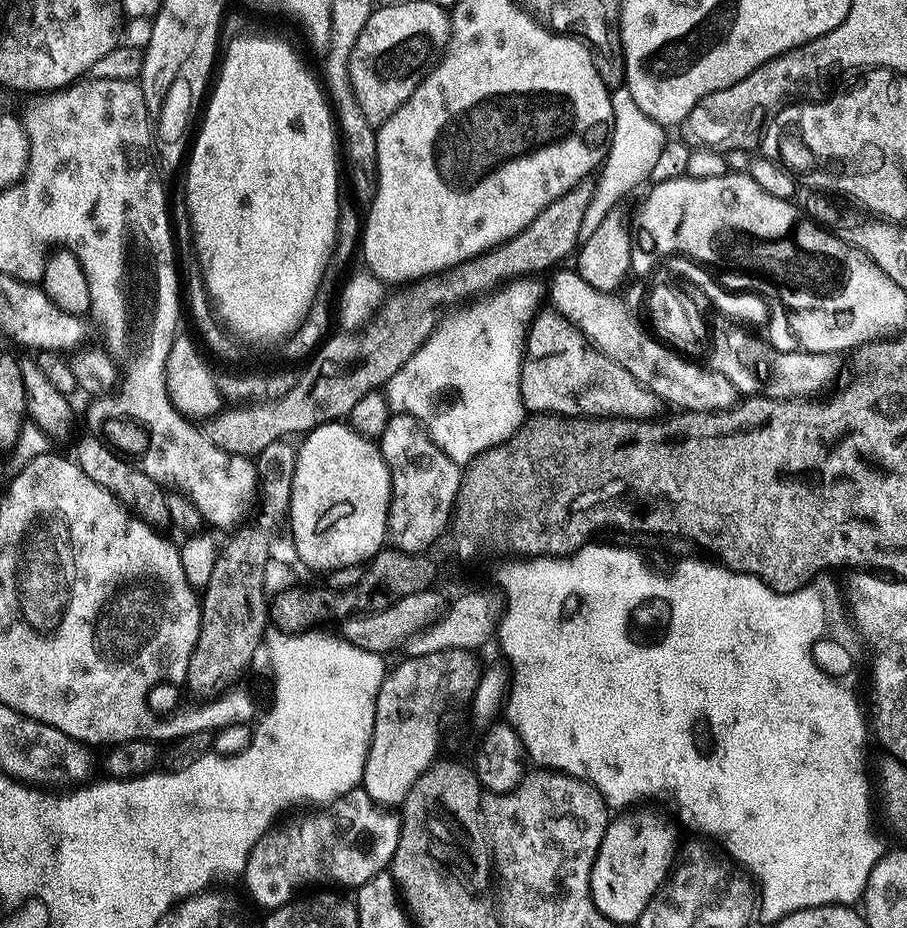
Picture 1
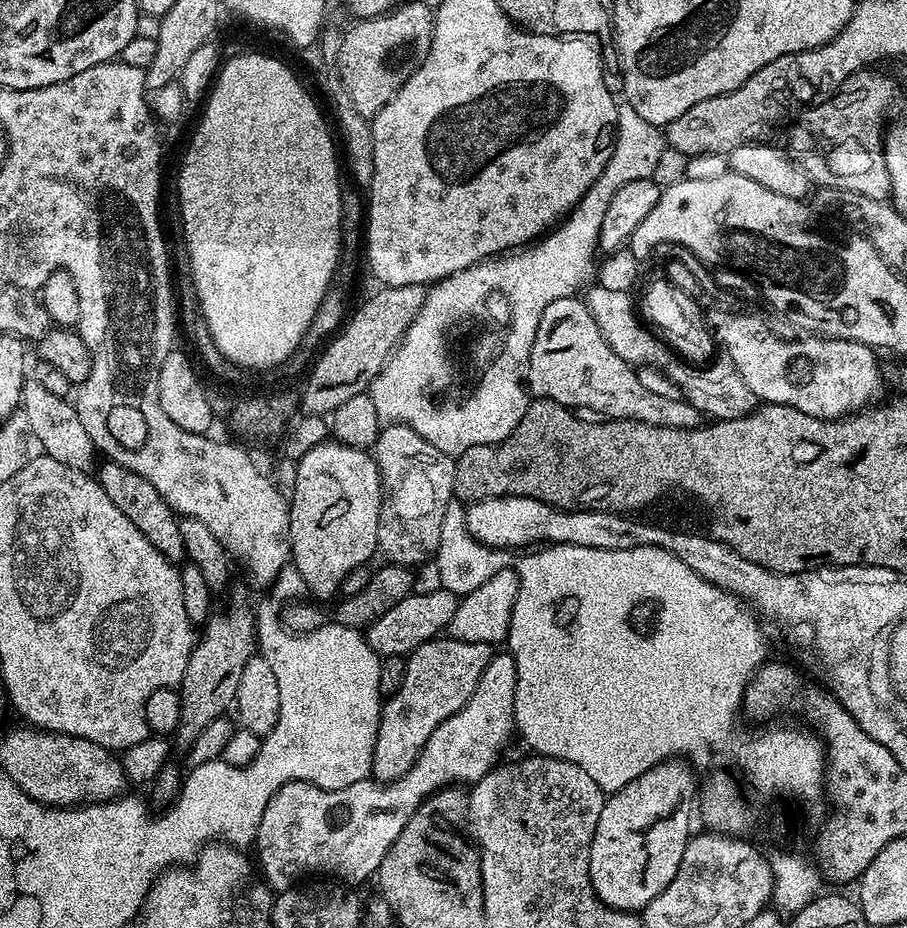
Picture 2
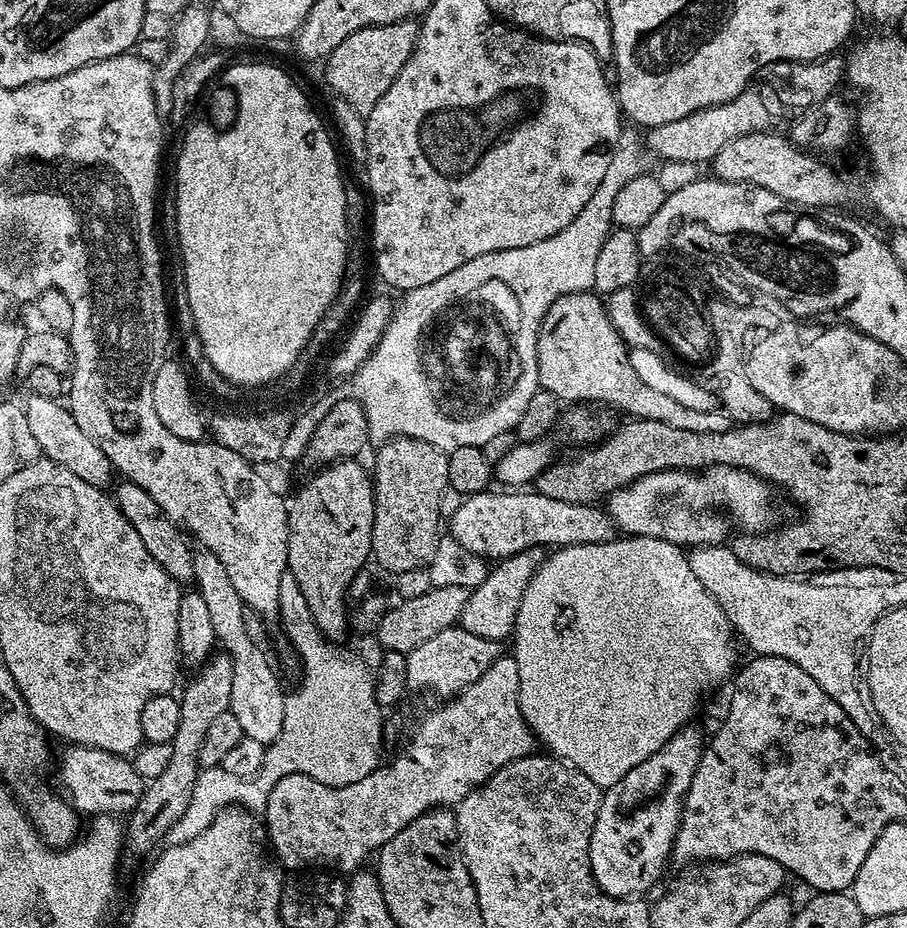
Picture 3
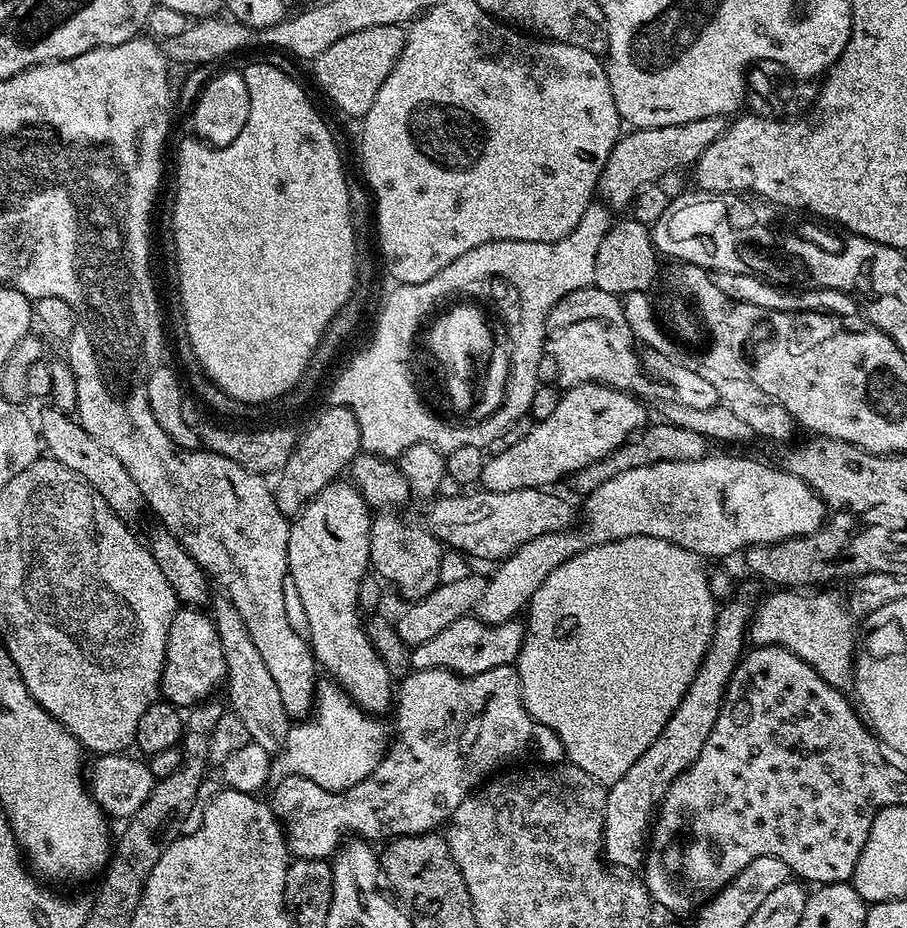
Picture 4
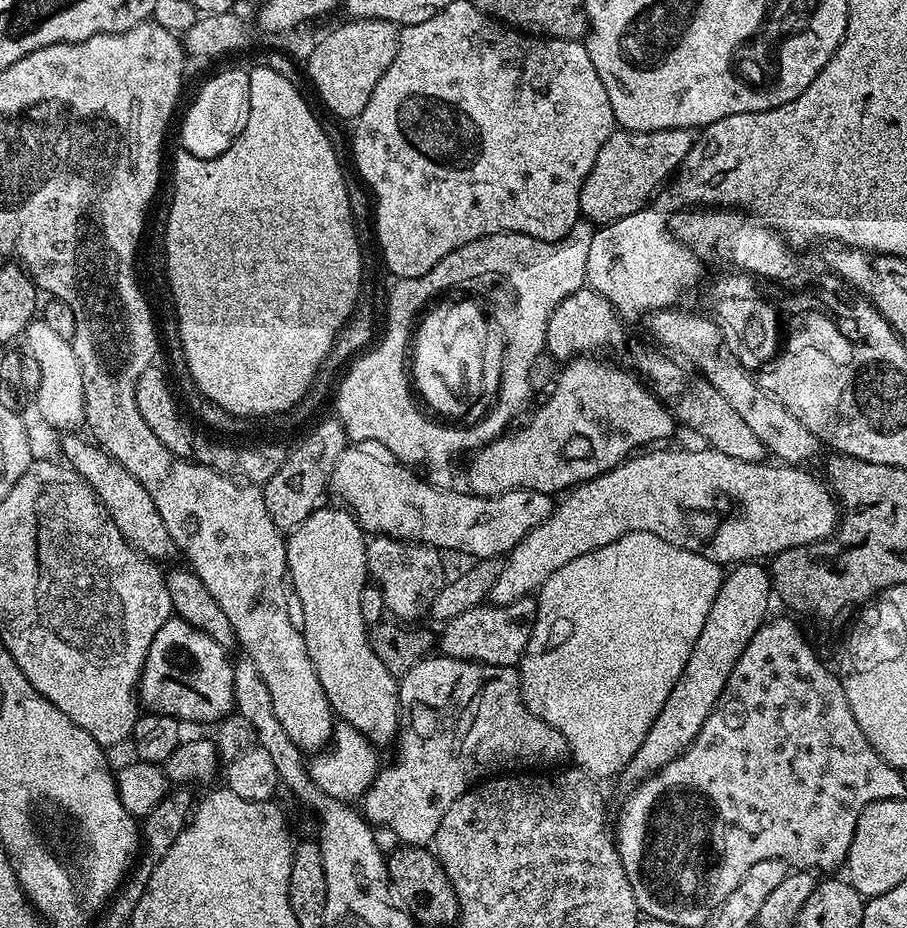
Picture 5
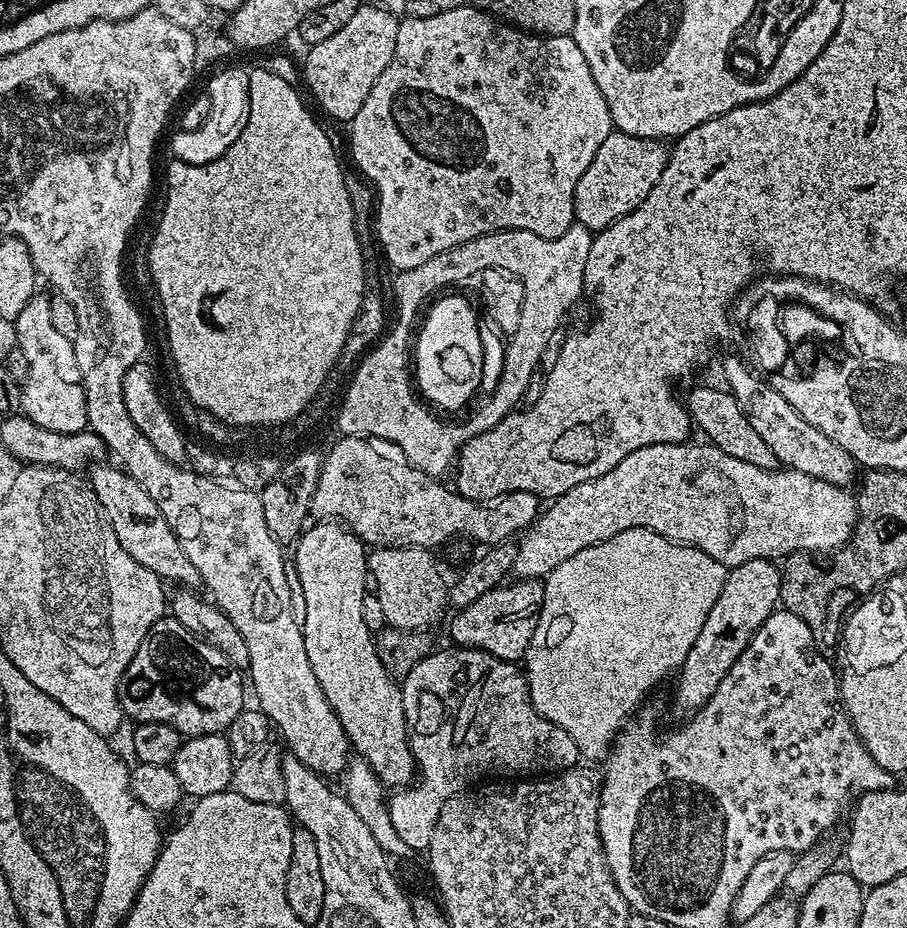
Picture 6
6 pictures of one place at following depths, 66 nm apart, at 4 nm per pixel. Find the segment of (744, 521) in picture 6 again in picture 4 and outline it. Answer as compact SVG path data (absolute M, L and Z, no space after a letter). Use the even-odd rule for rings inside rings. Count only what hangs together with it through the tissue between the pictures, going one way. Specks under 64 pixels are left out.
M700 456L689 458L686 460L659 460L653 464L644 466L634 466L630 470L622 470L618 474L614 474L614 478L610 478L606 482L602 482L602 486L598 486L593 492L587 493L583 497L584 500L584 521L580 525L563 528L560 532L547 532L546 534L538 534L538 538L530 538L530 542L526 542L522 546L518 546L518 550L514 550L509 556L504 557L495 565L496 573L487 577L488 585L486 586L486 594L482 594L482 598L478 602L475 615L479 616L483 624L501 624L507 620L519 617L521 613L527 609L532 595L538 590L538 586L542 586L542 582L546 582L546 578L554 570L558 570L558 566L562 566L562 562L566 562L570 558L574 558L579 552L585 552L588 548L594 547L595 544L605 544L611 540L621 540L627 536L653 536L654 538L662 538L666 542L670 542L674 546L682 546L686 550L693 552L697 558L704 556L732 556L743 553L745 550L758 544L777 544L783 540L789 540L795 536L809 536L812 532L817 532L823 526L826 519L826 509L824 501L820 499L816 489L812 488L802 478L798 478L792 472L785 470L783 467L771 468L768 464L759 464L756 460L747 460L744 456Z

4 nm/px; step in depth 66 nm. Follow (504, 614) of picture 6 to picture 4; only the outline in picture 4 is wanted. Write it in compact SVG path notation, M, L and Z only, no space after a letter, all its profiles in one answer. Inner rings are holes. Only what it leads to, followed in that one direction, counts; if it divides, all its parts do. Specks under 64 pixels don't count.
M469 614L458 618L458 622L450 622L446 630L441 630L430 638L430 642L422 642L412 648L412 667L418 668L445 668L447 672L456 672L459 676L473 676L482 674L486 670L494 670L494 666L515 665L520 657L520 647L524 641L525 621L520 618L507 620L501 624L483 624L479 616Z

